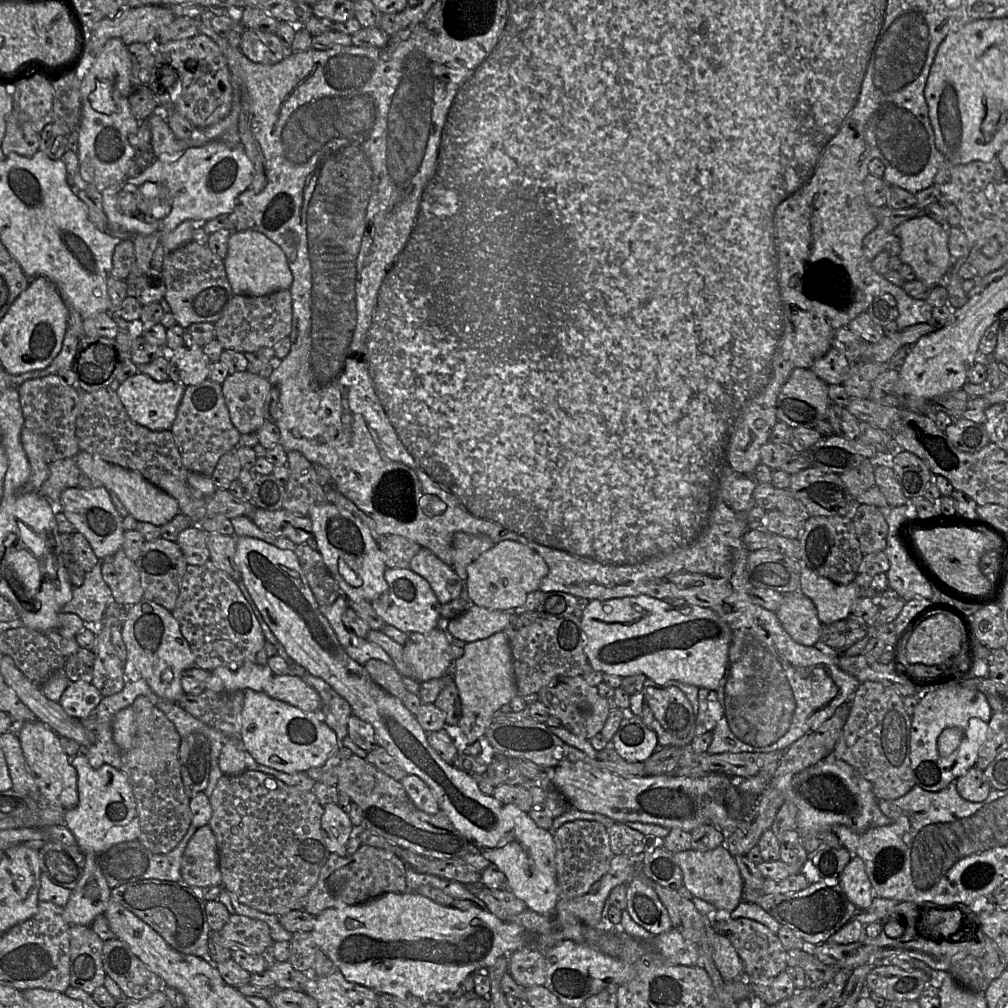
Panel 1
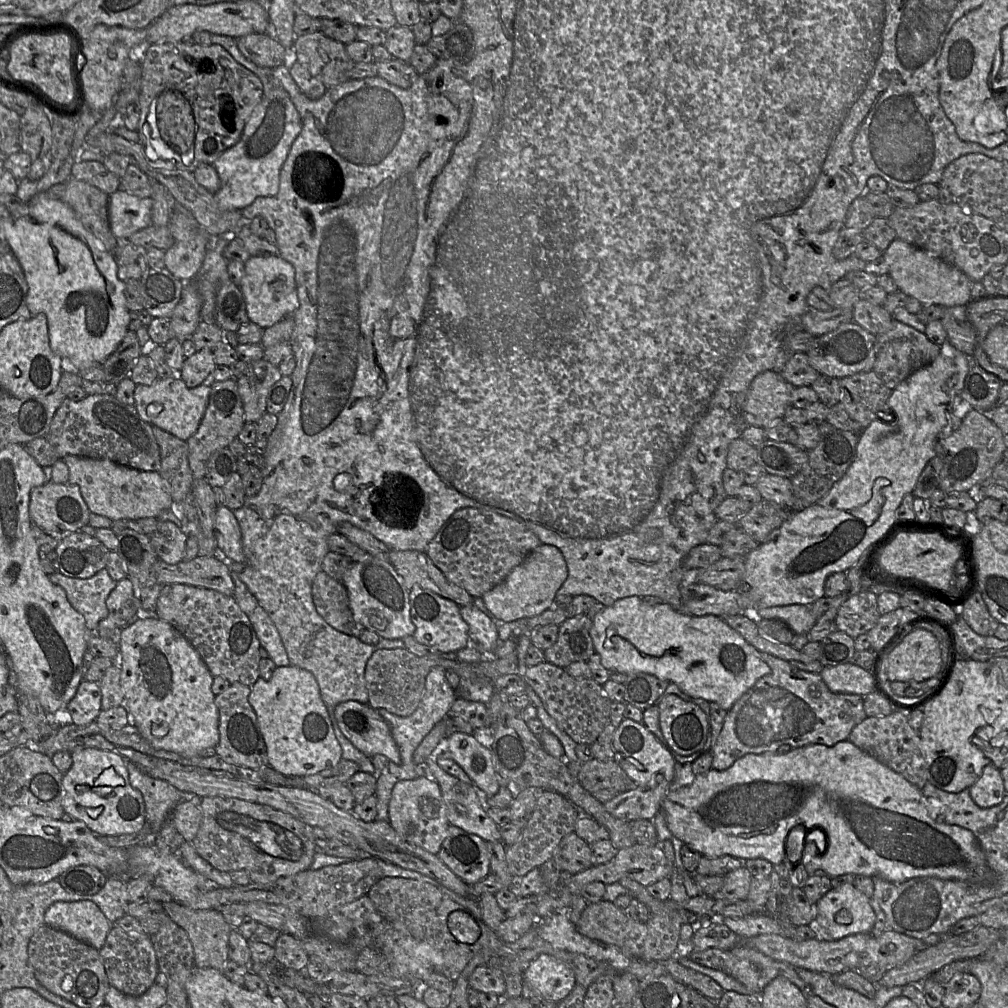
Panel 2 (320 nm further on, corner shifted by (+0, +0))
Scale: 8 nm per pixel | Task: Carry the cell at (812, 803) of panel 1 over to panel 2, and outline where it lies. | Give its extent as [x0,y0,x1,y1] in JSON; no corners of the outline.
[661,740,994,884]

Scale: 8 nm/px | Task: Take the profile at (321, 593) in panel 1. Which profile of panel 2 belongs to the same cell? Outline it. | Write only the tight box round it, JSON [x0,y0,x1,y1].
[312,571,366,639]

